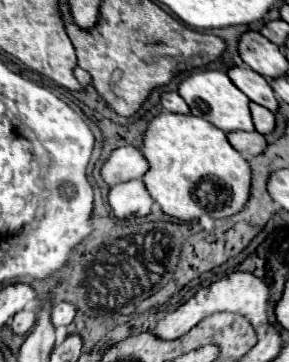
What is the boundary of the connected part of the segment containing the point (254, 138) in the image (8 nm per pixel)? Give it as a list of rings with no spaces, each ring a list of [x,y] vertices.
[[[236,130],[236,132],[228,132],[226,138],[232,144],[232,148],[236,148],[244,158],[248,156],[248,160],[254,158],[254,156],[258,156],[266,148],[266,140],[258,132],[242,132],[242,130]]]

